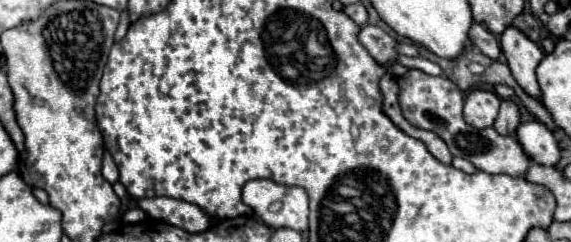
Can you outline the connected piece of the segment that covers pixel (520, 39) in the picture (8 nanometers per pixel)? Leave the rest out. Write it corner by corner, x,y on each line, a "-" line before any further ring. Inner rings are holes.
511,24
505,28
505,32
499,38
501,52
507,58
507,64
519,82
519,86
537,100
541,98
539,84
535,80
535,68
543,58
543,50
539,44
531,42
521,30
513,28

